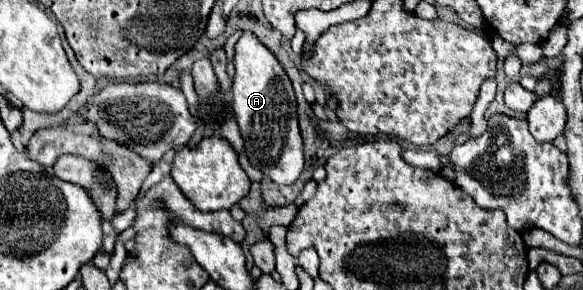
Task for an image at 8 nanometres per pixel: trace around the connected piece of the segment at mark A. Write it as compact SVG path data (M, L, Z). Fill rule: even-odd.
M243 32L235 44L233 114L245 140L249 162L277 184L293 184L303 170L303 142L297 124L297 102L291 80L275 54L259 38Z

